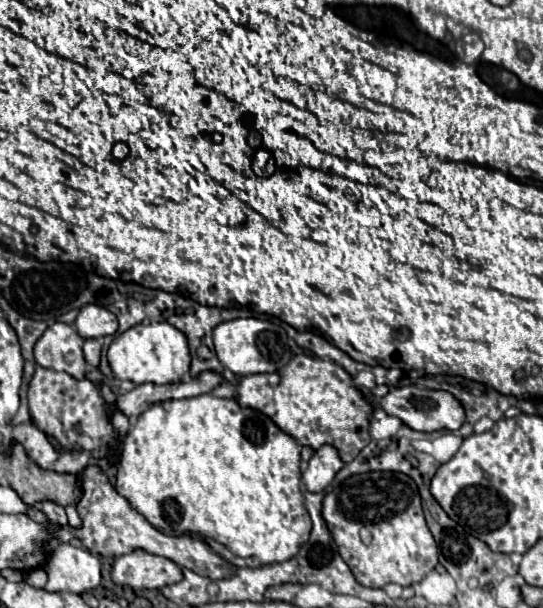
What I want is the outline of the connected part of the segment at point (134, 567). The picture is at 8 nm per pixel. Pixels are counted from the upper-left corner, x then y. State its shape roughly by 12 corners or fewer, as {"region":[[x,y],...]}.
{"region":[[132,551],[114,561],[110,579],[144,591],[178,583],[166,557]]}

